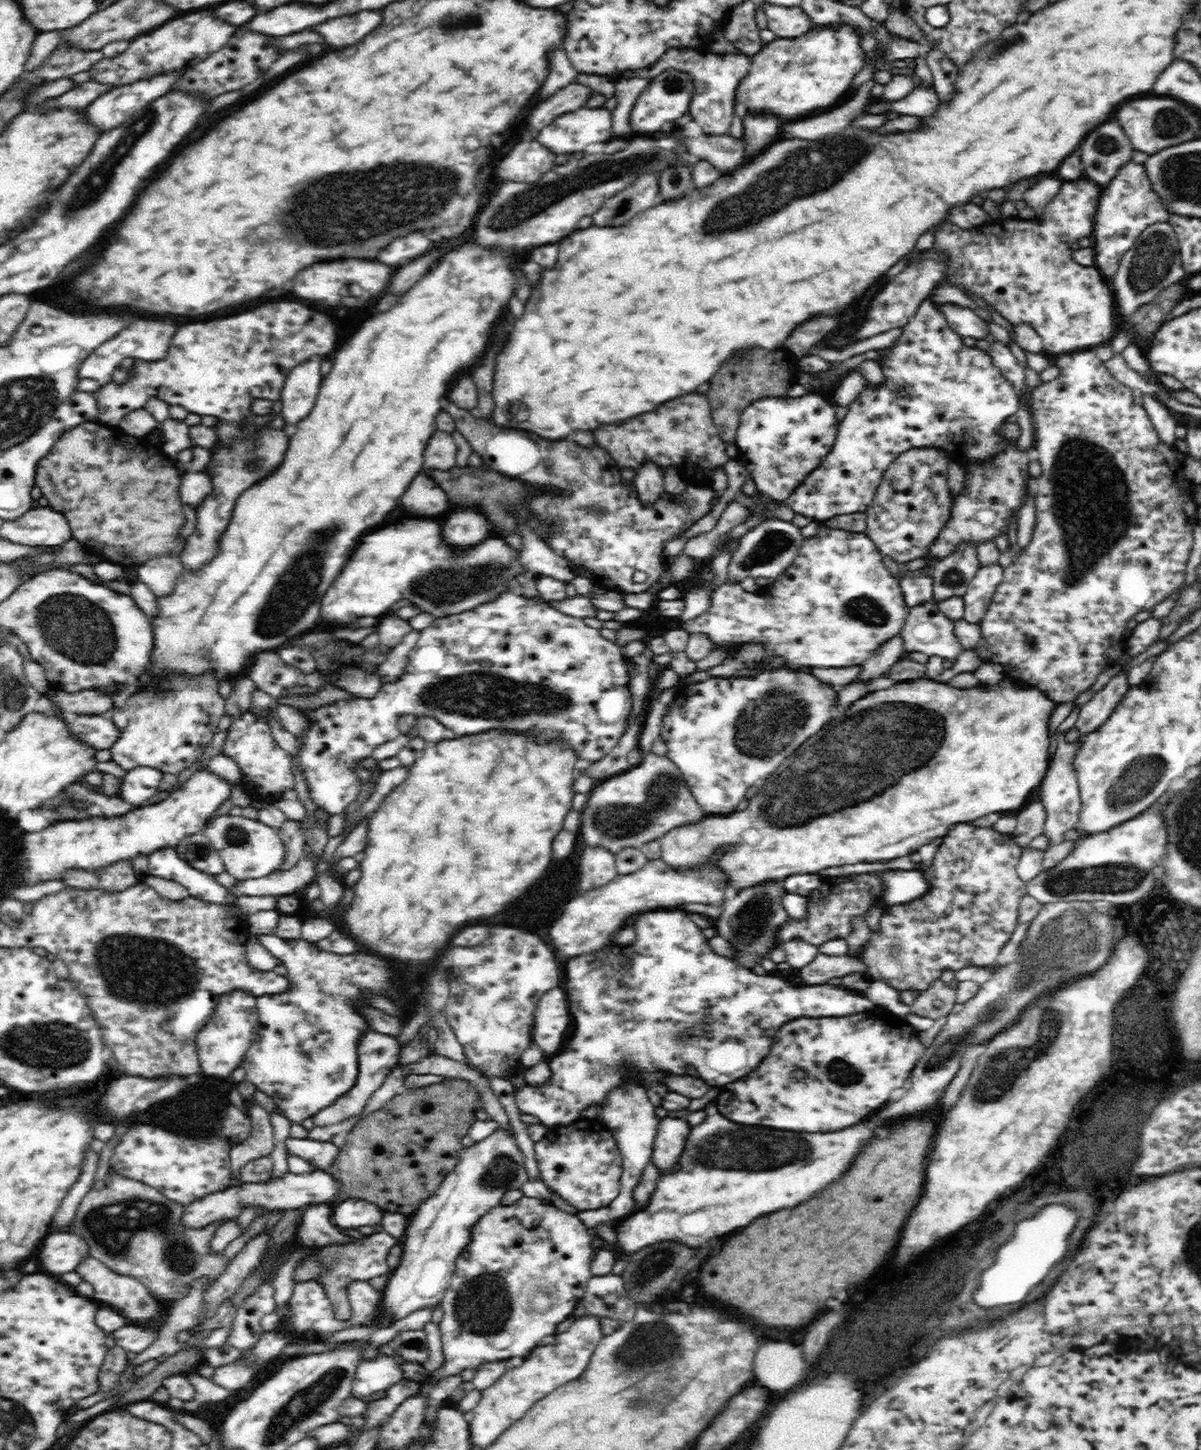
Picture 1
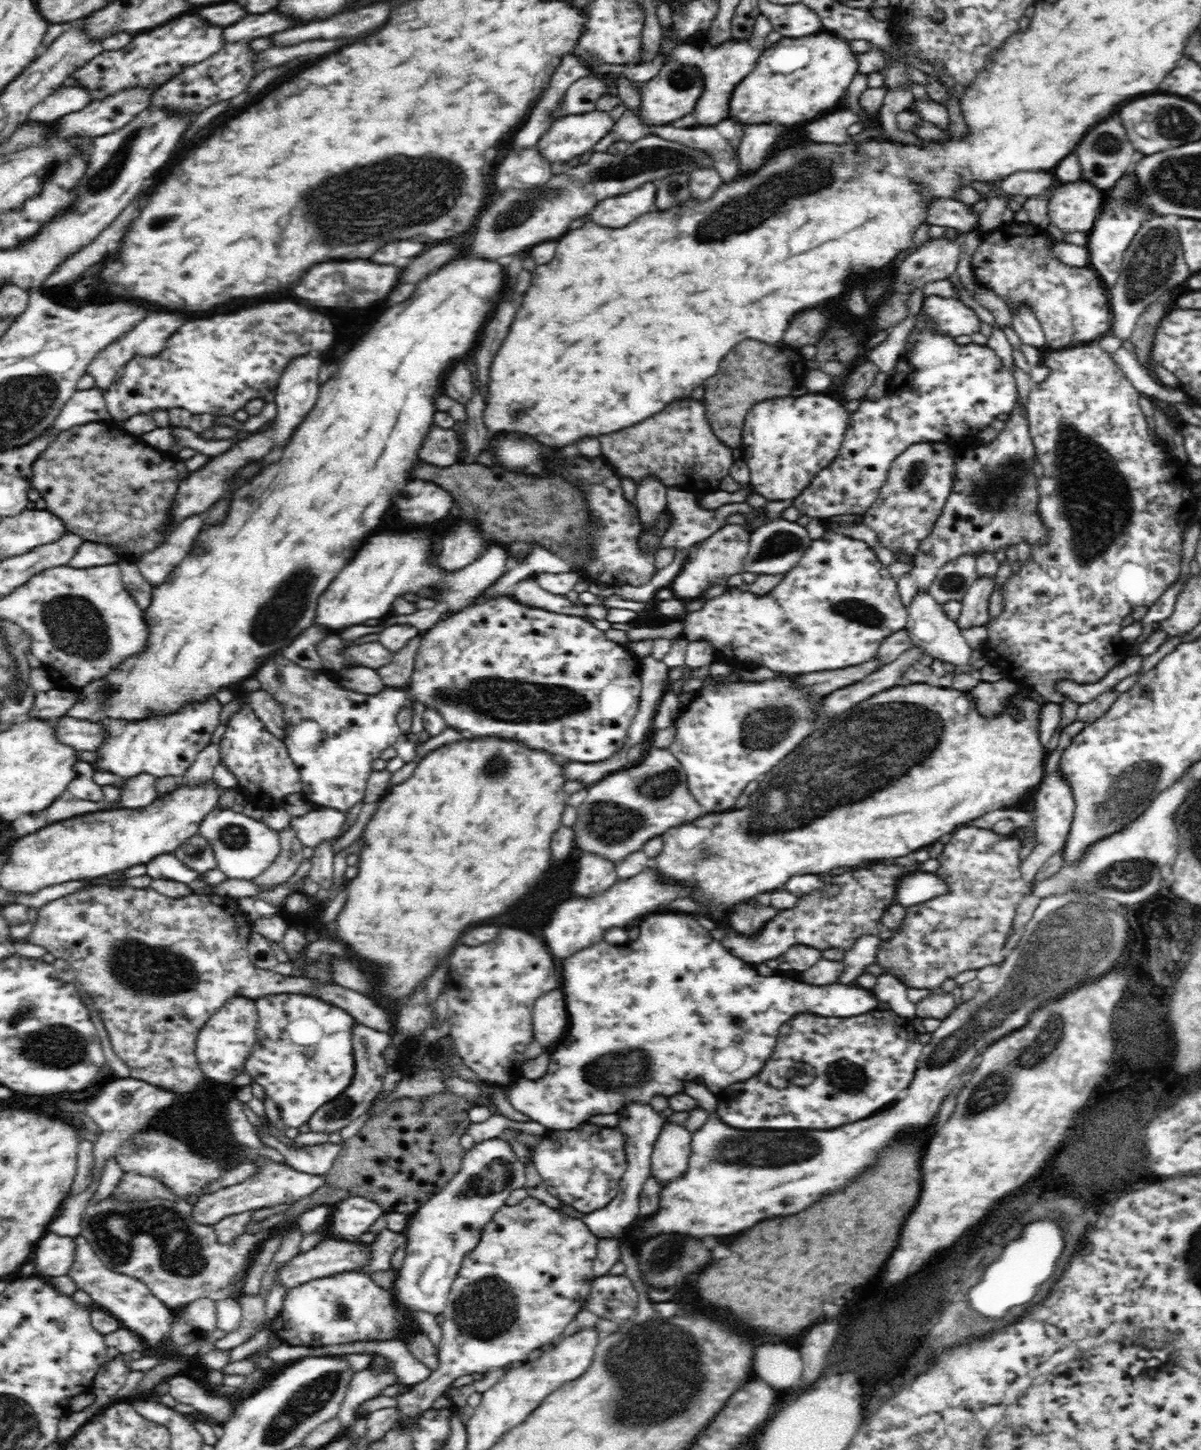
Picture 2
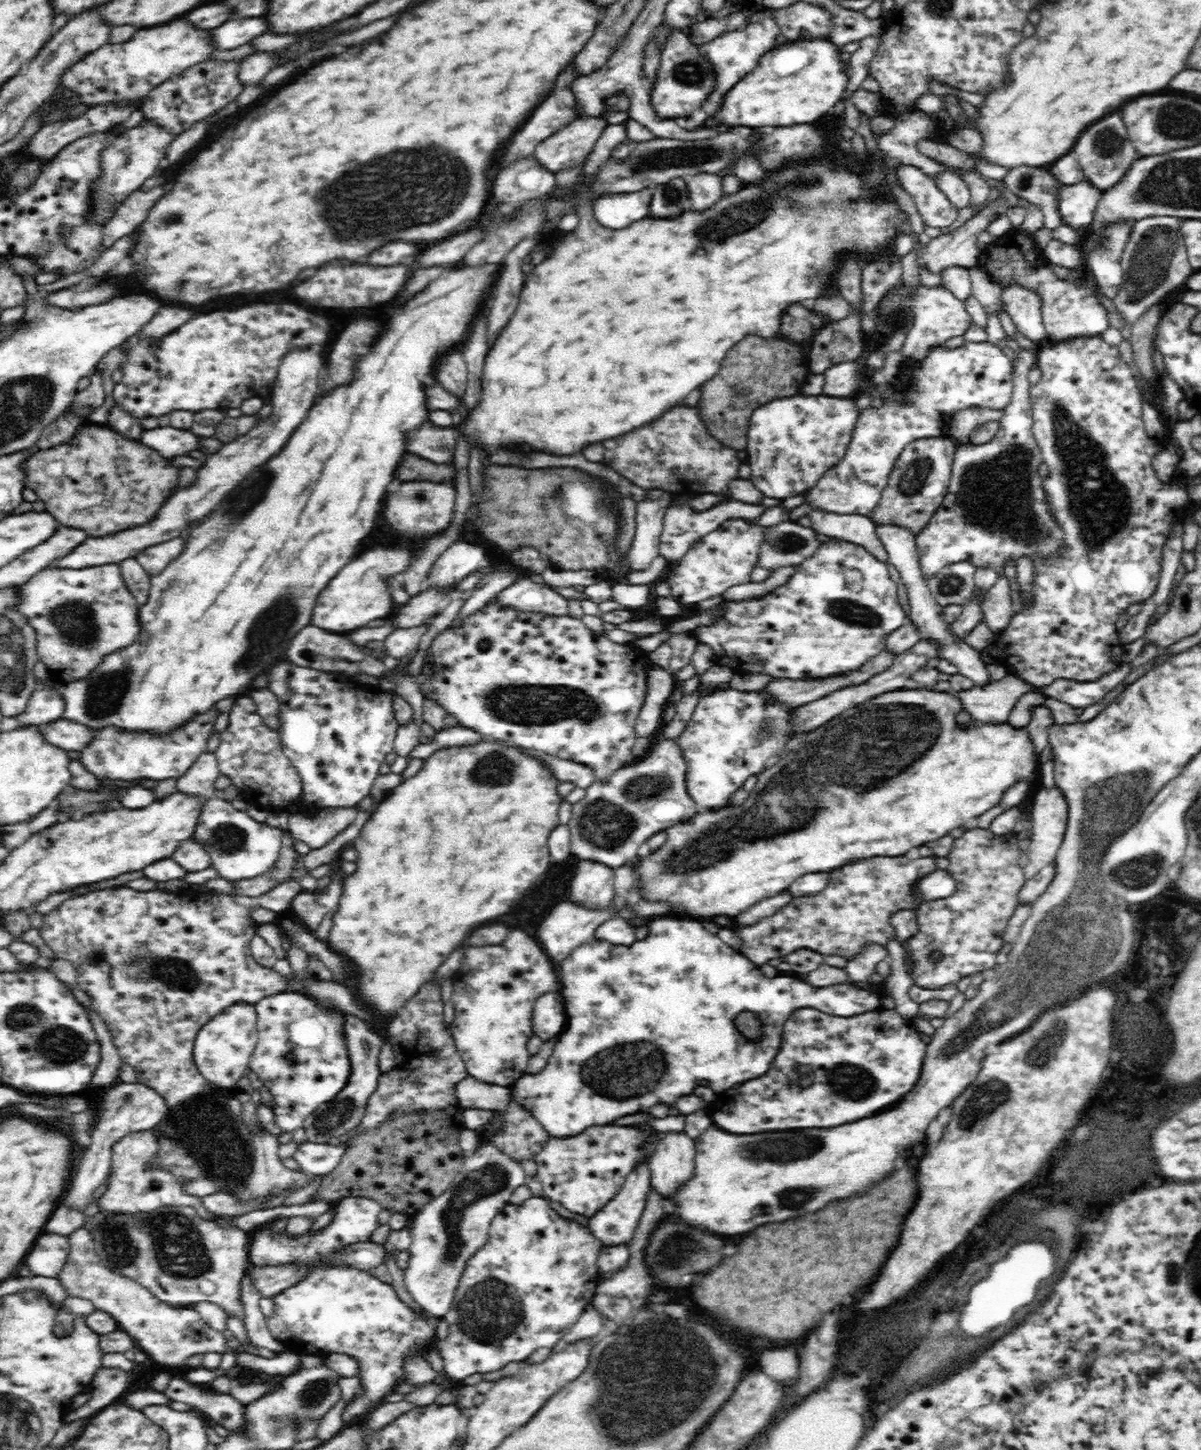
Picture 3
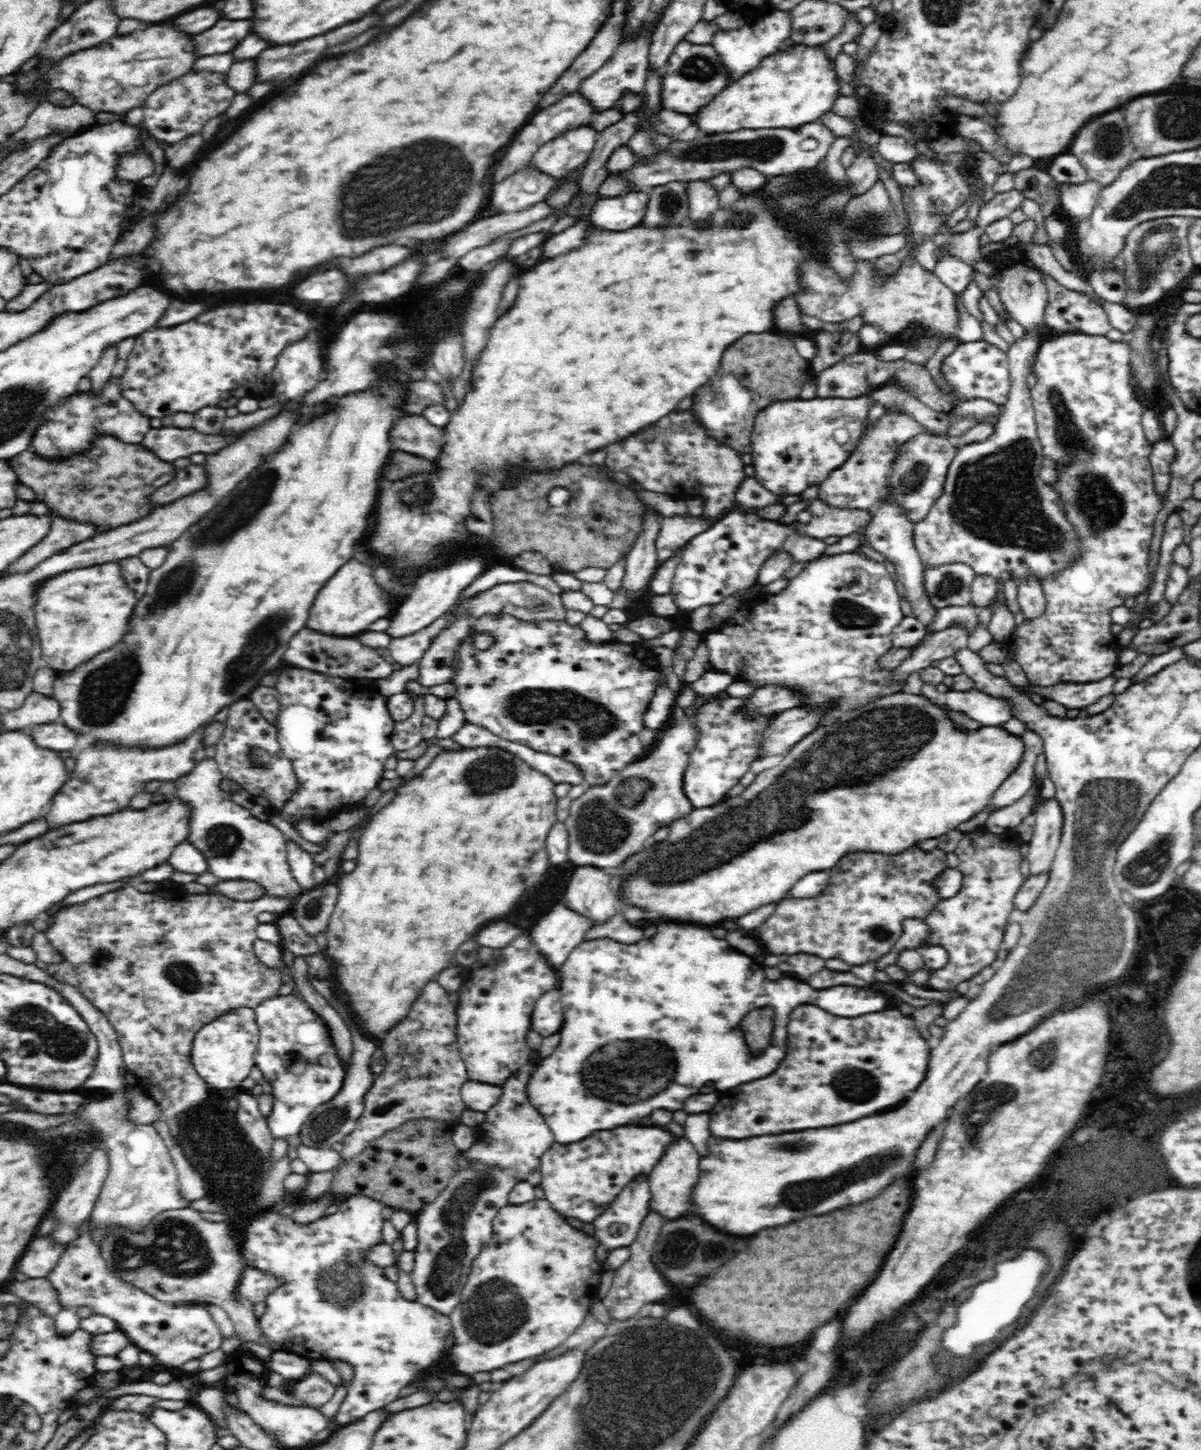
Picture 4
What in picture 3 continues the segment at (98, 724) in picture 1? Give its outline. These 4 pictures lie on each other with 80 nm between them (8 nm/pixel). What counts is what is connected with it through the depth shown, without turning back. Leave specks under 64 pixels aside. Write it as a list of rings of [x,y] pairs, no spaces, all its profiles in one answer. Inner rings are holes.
[[[64,717],[38,727],[43,732],[45,740],[67,751],[81,751],[94,740],[96,734],[96,730],[92,730],[89,726],[68,721]]]

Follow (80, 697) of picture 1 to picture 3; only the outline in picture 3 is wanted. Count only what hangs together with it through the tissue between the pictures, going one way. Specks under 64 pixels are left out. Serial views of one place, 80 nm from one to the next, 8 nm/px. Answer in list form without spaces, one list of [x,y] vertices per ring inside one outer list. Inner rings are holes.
[[[37,688],[28,699],[22,714],[15,715],[22,725],[39,726],[63,717],[65,701],[55,688]]]

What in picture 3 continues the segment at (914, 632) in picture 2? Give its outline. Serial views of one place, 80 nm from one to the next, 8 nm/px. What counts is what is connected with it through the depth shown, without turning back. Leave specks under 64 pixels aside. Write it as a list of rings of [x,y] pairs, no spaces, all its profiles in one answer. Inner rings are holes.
[[[898,525],[877,526],[876,534],[884,544],[886,552],[888,552],[887,562],[893,564],[896,570],[900,572],[900,582],[907,588],[910,605],[907,619],[910,619],[910,623],[916,627],[916,633],[918,633],[920,641],[932,641],[938,647],[936,657],[946,659],[956,665],[958,672],[962,676],[973,680],[975,685],[989,685],[990,682],[993,682],[994,680],[990,678],[986,670],[986,662],[980,659],[982,653],[973,649],[964,638],[960,638],[953,633],[951,623],[944,618],[943,606],[940,606],[932,596],[924,574],[922,574],[921,562],[918,561],[914,535],[908,529],[898,527]]]

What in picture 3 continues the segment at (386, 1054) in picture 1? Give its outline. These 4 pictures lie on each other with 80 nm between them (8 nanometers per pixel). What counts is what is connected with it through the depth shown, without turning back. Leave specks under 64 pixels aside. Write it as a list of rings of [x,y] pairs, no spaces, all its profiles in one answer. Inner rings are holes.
[[[342,1012],[344,1012],[347,1053],[350,1056],[351,1063],[350,1078],[347,1078],[346,1086],[330,1102],[320,1105],[304,1121],[305,1135],[310,1142],[332,1143],[334,1138],[339,1138],[344,1132],[348,1132],[358,1125],[366,1112],[368,1099],[376,1090],[382,1074],[378,1064],[381,1048],[385,1044],[384,1033],[376,1032],[366,1022],[358,1020],[358,1017],[354,1017],[349,1012]]]

